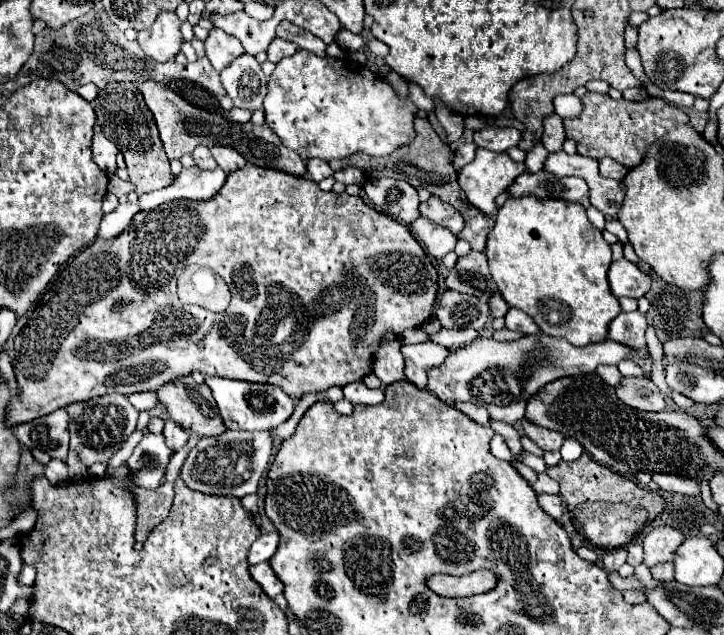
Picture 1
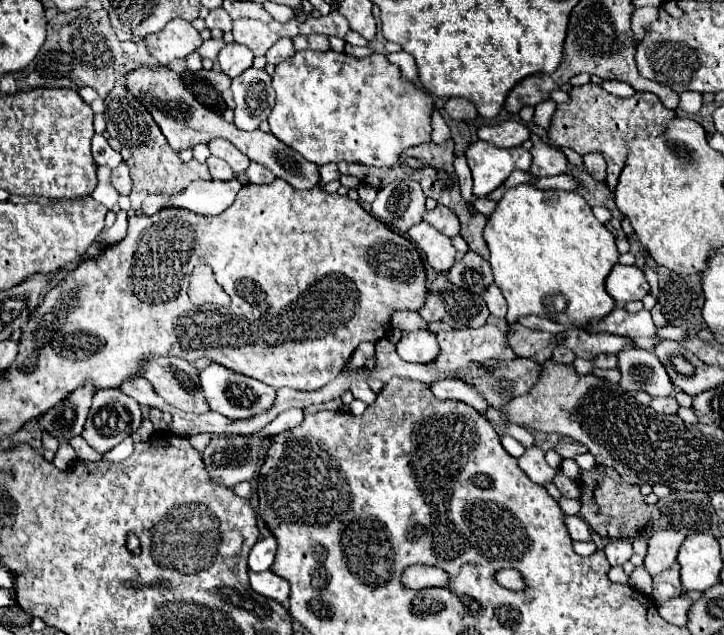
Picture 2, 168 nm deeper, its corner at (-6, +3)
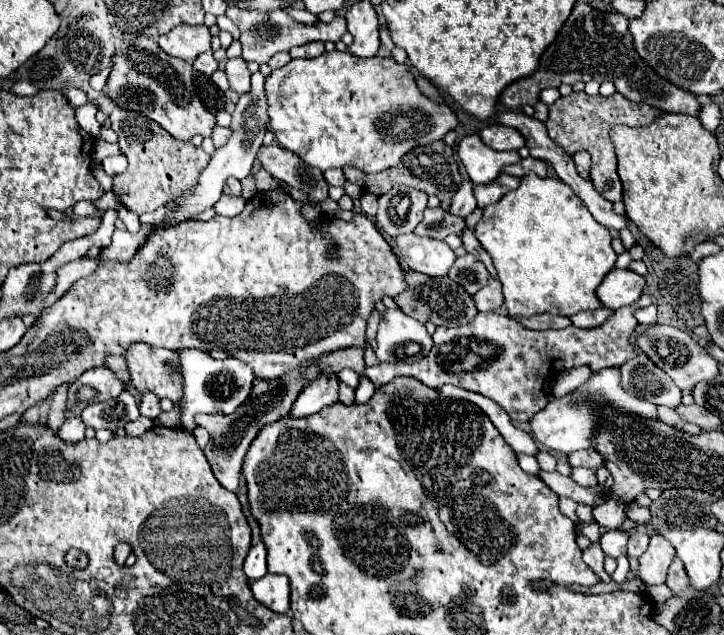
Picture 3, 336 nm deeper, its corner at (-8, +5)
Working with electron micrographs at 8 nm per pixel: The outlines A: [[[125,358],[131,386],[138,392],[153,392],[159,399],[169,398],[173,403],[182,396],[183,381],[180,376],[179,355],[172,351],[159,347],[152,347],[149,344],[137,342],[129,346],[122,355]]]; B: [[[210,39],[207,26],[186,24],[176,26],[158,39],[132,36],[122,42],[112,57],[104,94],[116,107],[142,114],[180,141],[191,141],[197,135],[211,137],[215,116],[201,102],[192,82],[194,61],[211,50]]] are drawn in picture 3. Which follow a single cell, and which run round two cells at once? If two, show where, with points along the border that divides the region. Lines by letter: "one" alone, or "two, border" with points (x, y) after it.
A: one
B: two, border (157, 39), (157, 44), (165, 53), (180, 57), (192, 65)

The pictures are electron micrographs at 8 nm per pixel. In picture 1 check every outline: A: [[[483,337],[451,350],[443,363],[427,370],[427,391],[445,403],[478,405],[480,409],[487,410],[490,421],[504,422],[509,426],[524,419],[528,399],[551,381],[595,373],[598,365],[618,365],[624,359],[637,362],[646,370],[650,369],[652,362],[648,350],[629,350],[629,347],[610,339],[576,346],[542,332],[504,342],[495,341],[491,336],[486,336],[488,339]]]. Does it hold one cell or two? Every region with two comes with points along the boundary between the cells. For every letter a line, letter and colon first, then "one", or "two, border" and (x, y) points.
A: one

